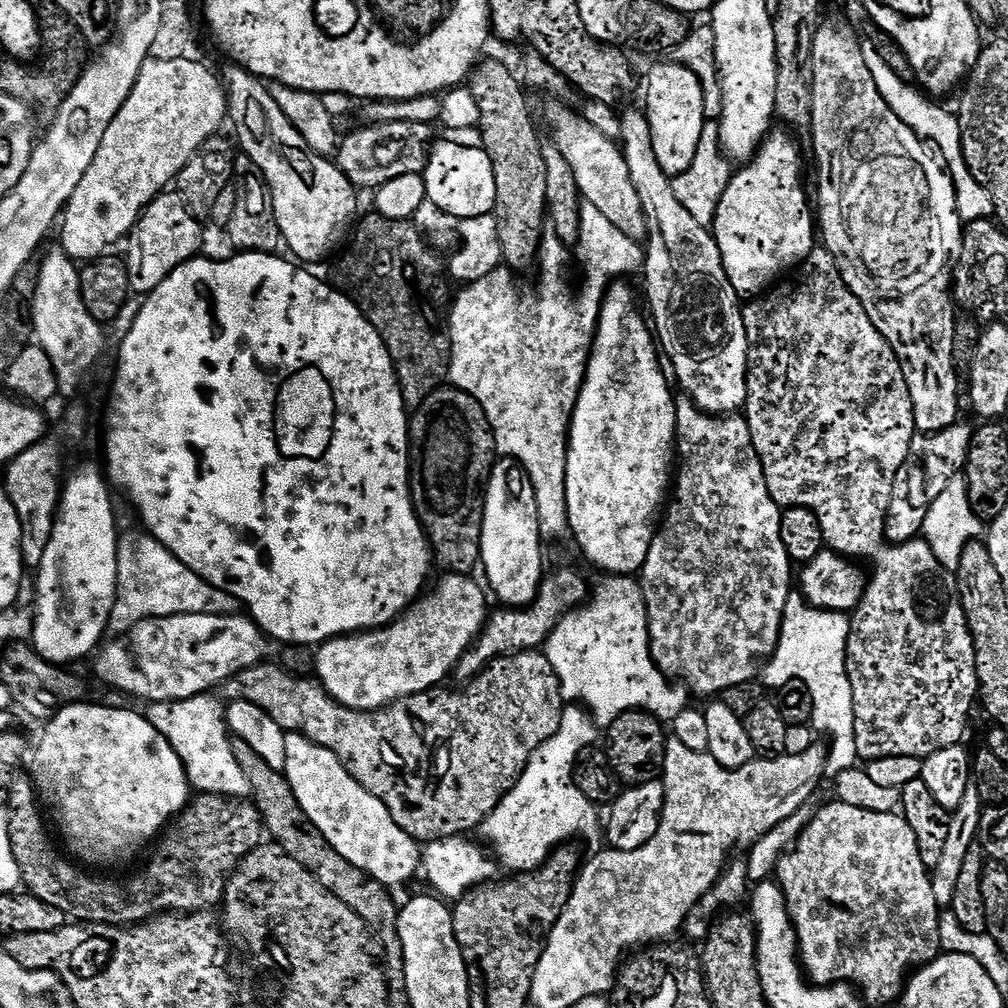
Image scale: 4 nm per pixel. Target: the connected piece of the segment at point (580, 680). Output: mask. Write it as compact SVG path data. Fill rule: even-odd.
M617 575L605 580L608 581L597 592L595 589L587 603L562 617L548 636L546 655L550 666L554 666L554 674L558 674L562 698L583 706L600 726L612 724L623 712L637 710L649 712L661 722L670 722L689 707L690 693L687 688L673 683L652 660L648 641L648 611L640 581L632 576Z

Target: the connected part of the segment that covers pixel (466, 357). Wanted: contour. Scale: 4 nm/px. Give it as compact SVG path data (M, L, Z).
M551 230L545 231L544 238L540 242L540 255L538 257L538 269L540 268L540 281L536 284L536 297L532 296L523 296L520 293L520 288L516 284L512 284L512 276L514 277L513 269L507 266L499 266L494 269L492 273L486 274L485 277L478 278L476 281L469 283L467 286L461 287L461 292L456 296L456 305L452 308L452 320L450 316L450 339L452 341L452 361L450 362L450 366L448 367L448 375L450 377L451 383L455 385L455 387L460 388L464 392L469 392L471 396L474 397L475 400L480 403L482 406L482 410L486 414L486 418L490 422L490 426L492 427L492 433L494 434L494 438L496 439L496 450L497 453L501 457L512 457L524 468L525 472L529 476L530 482L533 484L534 488L534 498L537 499L537 520L540 523L540 534L541 537L545 541L548 540L560 540L563 536L567 537L569 535L568 530L568 511L566 510L566 462L568 461L568 433L572 426L572 415L574 414L574 410L576 409L576 403L578 402L578 394L580 393L580 387L584 384L584 370L588 366L588 353L590 351L589 345L586 343L586 336L584 340L584 332L580 329L580 312L576 309L576 300L572 296L568 296L568 280L564 275L568 272L568 252L569 249L566 247L564 241L558 238L558 234Z

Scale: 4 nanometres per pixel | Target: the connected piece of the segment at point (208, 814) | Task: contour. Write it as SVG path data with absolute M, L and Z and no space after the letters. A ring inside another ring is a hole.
M17 779L6 807L10 818L10 842L14 846L14 858L18 858L23 887L42 902L58 906L65 917L86 924L131 926L165 914L187 914L215 909L215 904L217 907L223 901L224 886L228 877L236 871L241 858L259 846L266 836L264 821L255 803L237 802L226 796L200 794L189 799L187 808L167 825L172 836L168 840L168 846L158 846L164 851L164 868L160 870L160 876L151 876L147 870L140 870L137 876L132 876L129 880L107 880L104 876L87 876L86 873L79 872L84 870L77 867L67 855L60 856L55 842L48 837L48 828L44 825L43 818L40 817L41 805L31 779Z

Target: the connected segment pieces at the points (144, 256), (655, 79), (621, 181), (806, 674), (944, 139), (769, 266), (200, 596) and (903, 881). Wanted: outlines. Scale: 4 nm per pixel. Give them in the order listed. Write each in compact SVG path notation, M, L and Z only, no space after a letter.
M168 190L156 197L132 227L127 237L128 286L133 293L147 294L187 260L197 259L200 248L201 221L192 215L188 205L175 191Z
M667 63L654 65L648 76L646 115L658 166L669 178L675 178L690 170L690 162L694 162L694 154L698 154L700 139L704 136L706 119L703 86L699 77L681 64Z
M566 108L550 109L548 124L552 127L551 143L560 151L562 158L566 158L570 170L574 170L581 197L629 238L643 241L646 236L644 211L640 208L634 182L630 182L630 170L620 146L598 134L598 130L594 130L594 126L590 126L583 115L574 114Z
M800 598L789 600L784 611L780 641L775 652L768 657L762 668L762 680L778 690L791 680L799 680L814 698L814 714L811 727L826 739L826 773L834 778L842 770L857 767L856 735L854 734L854 702L848 677L848 635L851 619L843 612L827 612L813 608Z
M871 50L865 51L864 61L882 94L882 98L886 98L886 102L892 107L892 112L898 114L898 118L902 118L902 122L906 122L906 126L915 128L925 141L931 142L938 149L956 187L956 209L961 221L971 222L991 217L993 211L990 194L976 181L974 174L970 174L970 170L964 161L959 119L953 113L951 116L950 113L943 112L938 105L931 104L931 102L936 102L929 99L923 91L913 87L911 83L908 85L909 81L905 77L899 76L894 70L890 70L890 66L886 66L886 62L882 62L882 54Z
M787 131L769 132L756 155L729 180L718 202L710 231L722 254L730 286L741 298L759 297L812 253L814 212L808 209L800 189L800 160L795 146Z
M121 535L118 540L118 591L112 607L110 628L113 633L124 634L138 622L155 616L178 614L210 614L226 616L237 611L236 599L210 582L206 582L190 566L178 562L162 542L152 536Z
M831 802L825 808L820 808L811 813L808 825L800 831L791 849L781 856L776 864L774 873L775 883L780 885L784 892L784 901L787 904L788 916L792 920L792 926L796 930L796 946L798 959L806 973L807 979L816 986L830 984L851 984L858 989L865 1005L888 1004L899 1000L904 990L906 981L913 970L919 970L925 964L935 960L941 955L940 946L940 917L942 905L934 898L934 886L930 869L922 862L922 854L918 854L918 842L914 838L914 830L904 820L903 815L896 812L878 814L874 810L858 810L858 806L846 806L839 802Z

